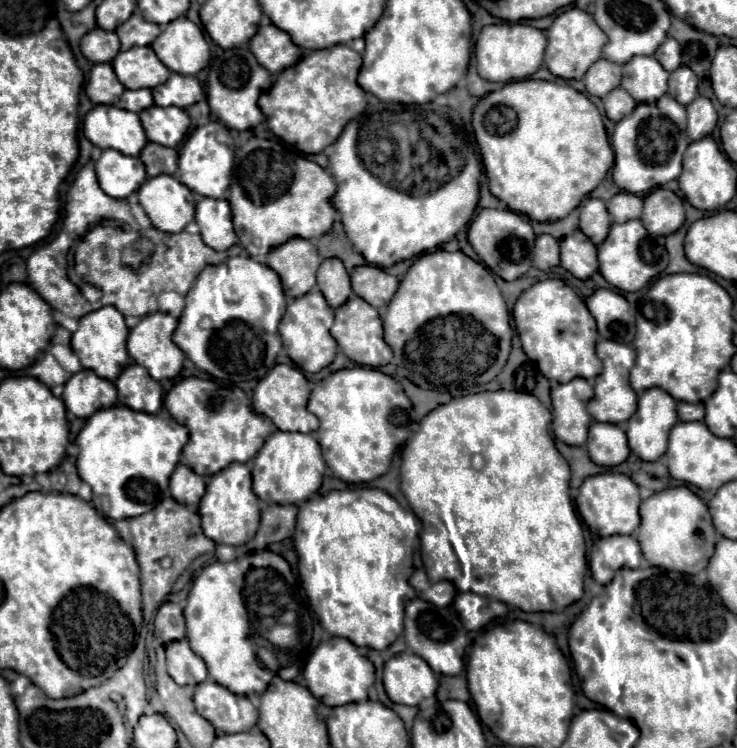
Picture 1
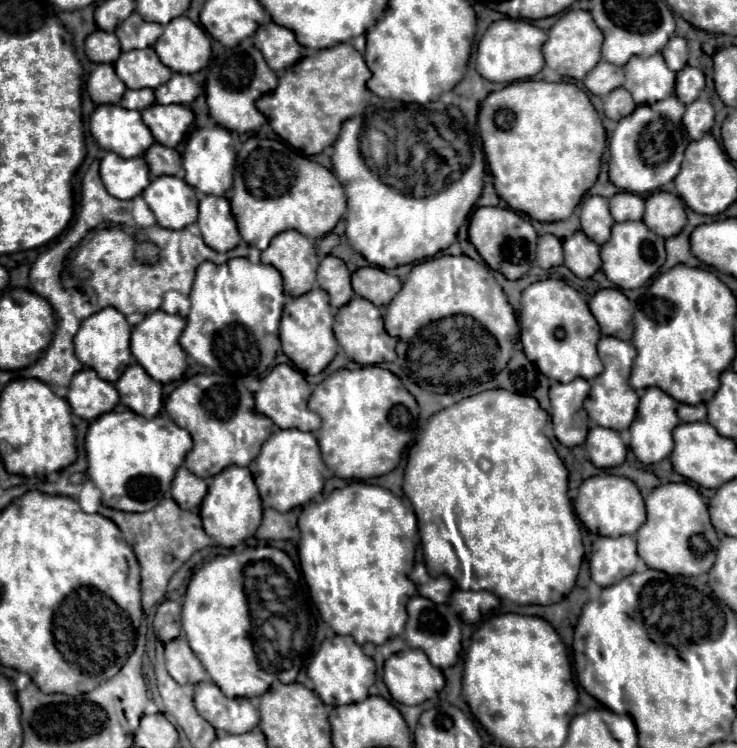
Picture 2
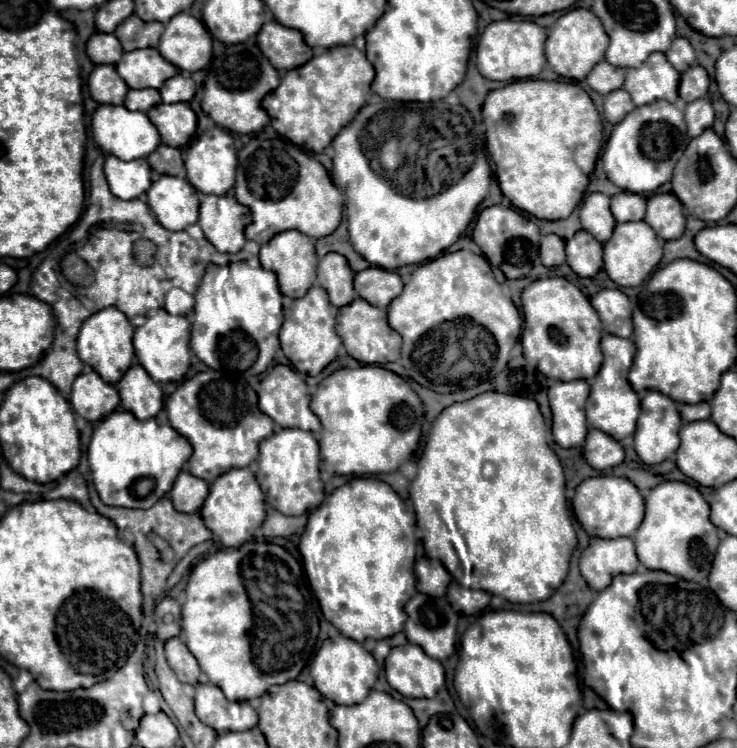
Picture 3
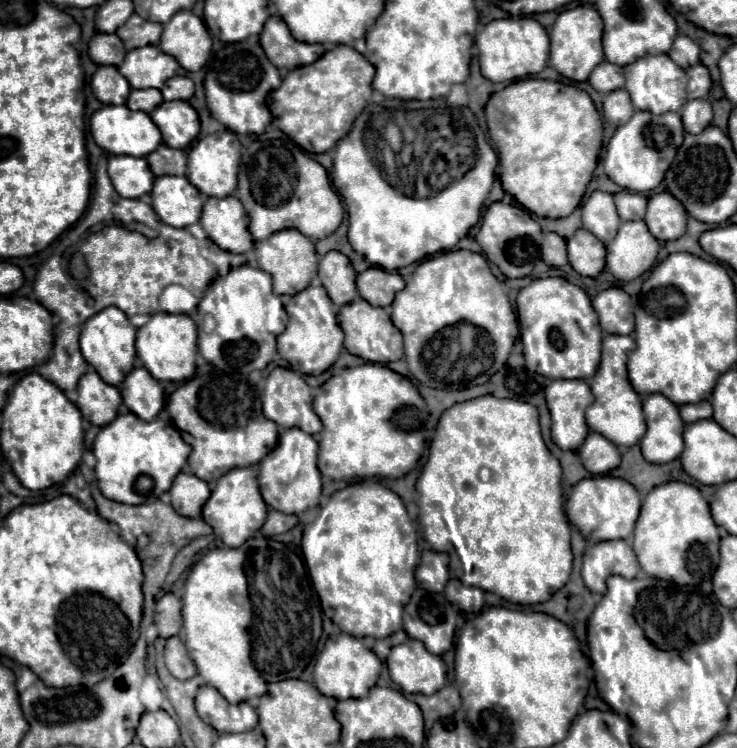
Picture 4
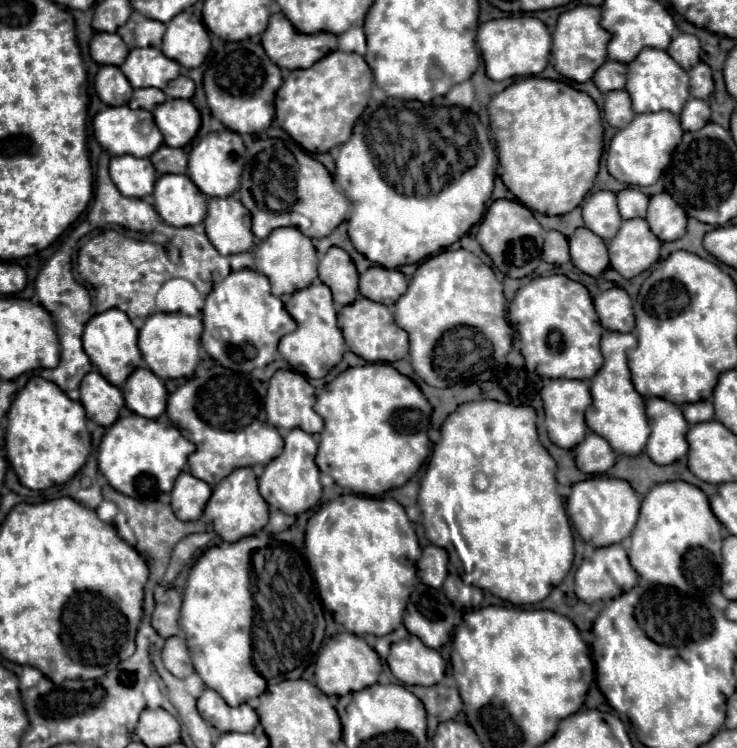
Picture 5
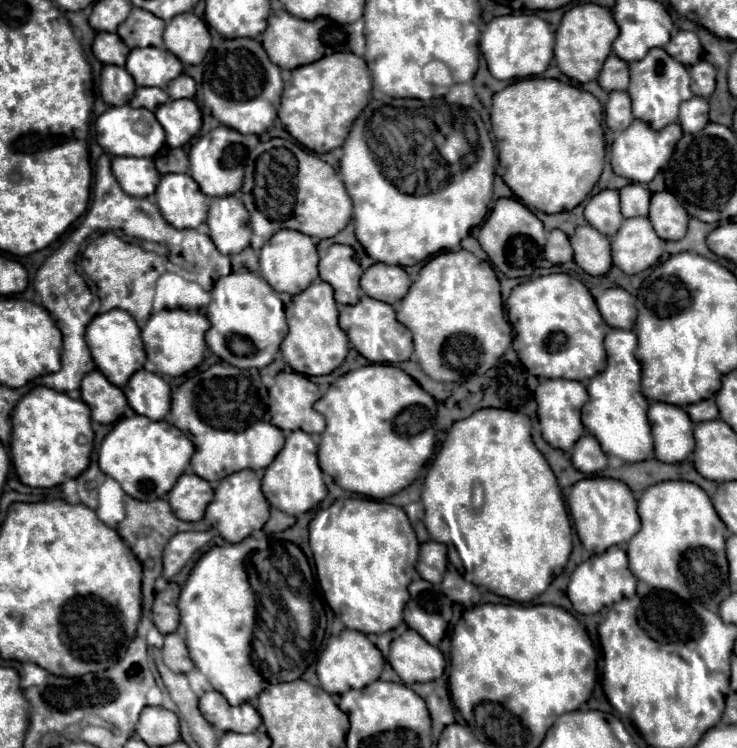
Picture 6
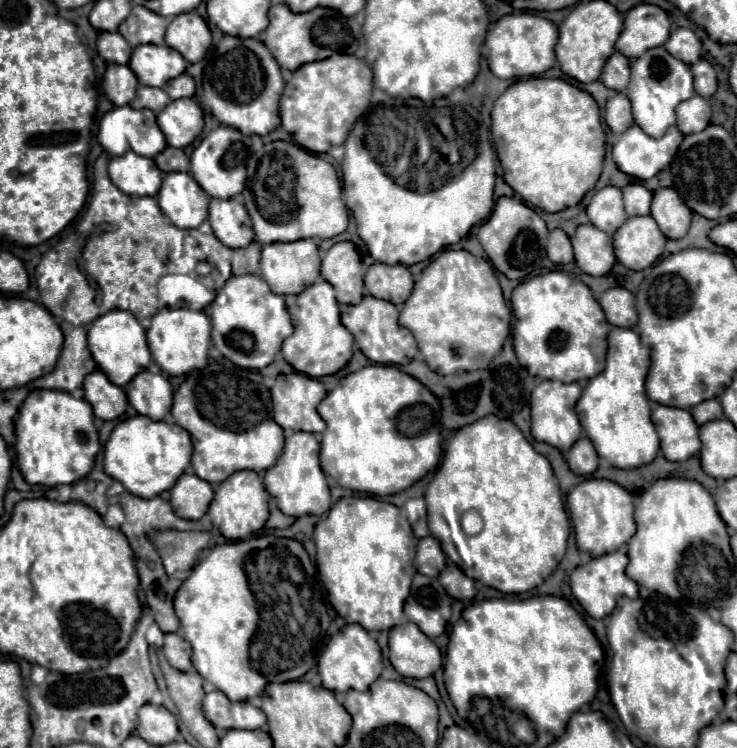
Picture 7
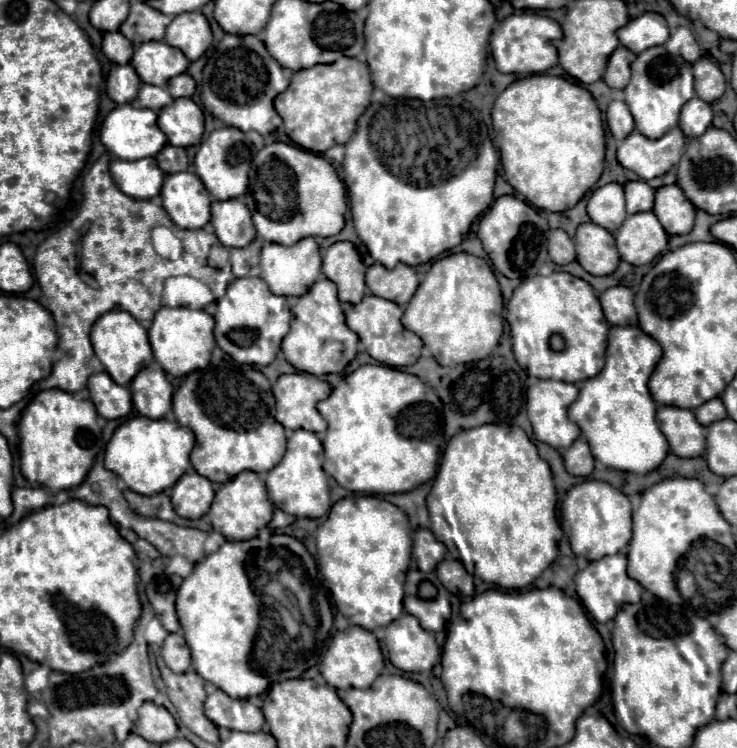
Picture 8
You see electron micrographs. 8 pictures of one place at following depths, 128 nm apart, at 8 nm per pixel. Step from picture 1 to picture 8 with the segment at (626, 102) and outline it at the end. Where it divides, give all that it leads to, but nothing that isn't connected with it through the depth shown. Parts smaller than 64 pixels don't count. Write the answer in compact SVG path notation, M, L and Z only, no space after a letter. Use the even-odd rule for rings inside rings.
M610 102L608 110L606 110L606 122L610 132L614 134L614 138L626 138L632 130L634 130L634 118L626 106L626 102Z

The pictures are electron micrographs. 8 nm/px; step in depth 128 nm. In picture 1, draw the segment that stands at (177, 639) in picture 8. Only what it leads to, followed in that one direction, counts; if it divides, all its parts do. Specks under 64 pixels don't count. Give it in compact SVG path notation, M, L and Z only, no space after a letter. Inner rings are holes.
M186 638L166 646L166 662L168 662L168 674L180 686L184 684L196 686L208 678L204 660L192 652Z

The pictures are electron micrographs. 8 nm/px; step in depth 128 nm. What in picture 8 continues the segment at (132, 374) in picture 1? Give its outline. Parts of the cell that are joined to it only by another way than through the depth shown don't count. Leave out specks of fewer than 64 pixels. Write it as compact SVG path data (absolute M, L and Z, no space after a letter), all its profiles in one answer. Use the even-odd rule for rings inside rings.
M140 370L130 382L130 392L134 408L152 420L164 418L164 414L172 408L172 384L166 380L162 370Z

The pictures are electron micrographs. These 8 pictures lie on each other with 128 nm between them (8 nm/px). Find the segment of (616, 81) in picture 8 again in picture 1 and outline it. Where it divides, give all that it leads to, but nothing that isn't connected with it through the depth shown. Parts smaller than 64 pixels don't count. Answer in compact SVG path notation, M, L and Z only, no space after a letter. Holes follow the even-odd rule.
M600 58L596 64L590 66L590 70L586 72L582 82L584 82L588 94L602 98L612 88L620 86L620 80L622 80L622 66Z

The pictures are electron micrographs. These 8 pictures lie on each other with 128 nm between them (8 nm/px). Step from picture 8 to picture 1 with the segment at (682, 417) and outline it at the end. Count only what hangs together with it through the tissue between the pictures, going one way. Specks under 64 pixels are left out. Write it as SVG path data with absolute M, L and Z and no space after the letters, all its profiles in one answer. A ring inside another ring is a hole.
M648 388L648 390L644 390L640 394L640 400L638 400L638 410L634 412L634 416L626 424L626 436L628 436L630 450L638 458L642 458L646 462L658 460L666 452L668 432L670 432L670 428L676 422L678 422L678 416L676 416L676 400L668 392L664 392L662 388Z

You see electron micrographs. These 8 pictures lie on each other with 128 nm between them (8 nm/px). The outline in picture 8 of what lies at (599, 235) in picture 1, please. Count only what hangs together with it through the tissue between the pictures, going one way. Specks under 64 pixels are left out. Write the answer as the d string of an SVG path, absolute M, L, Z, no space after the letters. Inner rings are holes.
M616 182L596 188L588 200L588 216L594 224L614 234L628 216L624 208L624 188Z

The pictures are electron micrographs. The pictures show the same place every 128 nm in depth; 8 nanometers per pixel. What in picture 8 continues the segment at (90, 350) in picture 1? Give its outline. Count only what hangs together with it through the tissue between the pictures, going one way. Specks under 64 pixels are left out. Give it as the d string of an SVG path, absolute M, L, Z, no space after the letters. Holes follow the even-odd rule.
M112 310L100 316L92 326L90 340L94 346L94 354L100 358L112 380L116 380L116 384L120 386L128 386L136 376L136 372L140 372L140 368L144 368L148 362L154 360L148 342L148 332L138 324L138 320L132 314L124 310Z

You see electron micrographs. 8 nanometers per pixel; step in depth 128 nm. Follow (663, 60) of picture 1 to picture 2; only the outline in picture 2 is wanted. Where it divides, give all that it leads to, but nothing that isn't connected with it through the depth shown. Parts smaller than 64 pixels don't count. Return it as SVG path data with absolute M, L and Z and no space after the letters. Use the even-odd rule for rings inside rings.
M672 36L672 40L668 40L668 44L662 50L662 56L668 64L668 68L672 68L674 72L686 66L688 60L688 50L686 50L686 40L680 36Z

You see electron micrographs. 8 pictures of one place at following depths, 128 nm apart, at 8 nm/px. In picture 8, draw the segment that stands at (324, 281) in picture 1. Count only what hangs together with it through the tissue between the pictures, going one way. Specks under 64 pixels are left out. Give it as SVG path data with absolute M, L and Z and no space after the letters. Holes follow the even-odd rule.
M336 242L328 248L322 272L338 286L340 302L358 304L366 294L366 266L354 250L352 242Z

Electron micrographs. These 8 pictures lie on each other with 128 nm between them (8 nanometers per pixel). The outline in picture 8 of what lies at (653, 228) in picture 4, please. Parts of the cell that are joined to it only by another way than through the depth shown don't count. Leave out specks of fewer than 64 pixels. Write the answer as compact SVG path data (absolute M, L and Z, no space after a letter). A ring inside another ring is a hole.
M676 184L656 190L656 202L652 212L656 212L656 218L670 236L688 234L694 226L696 208Z

